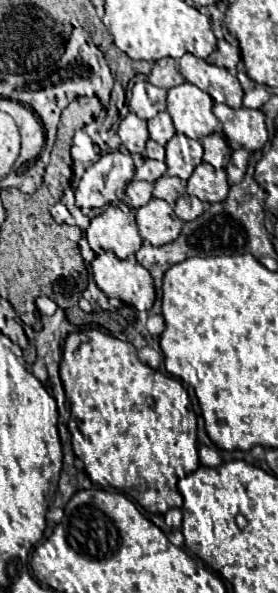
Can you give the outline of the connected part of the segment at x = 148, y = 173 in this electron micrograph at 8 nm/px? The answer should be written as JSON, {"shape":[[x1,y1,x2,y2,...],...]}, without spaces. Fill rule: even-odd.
{"shape":[[145,158,143,160,143,166,137,168,135,172,135,180,147,180,147,182,155,182,157,178,161,178,167,166,165,162,157,162,157,160,151,160,151,158]]}

